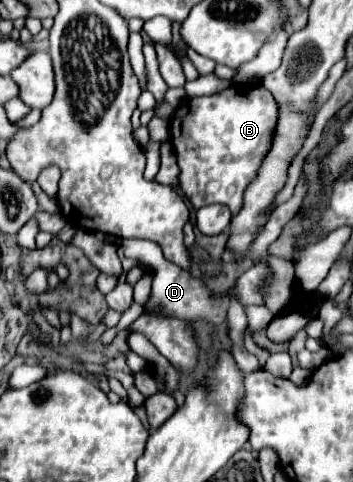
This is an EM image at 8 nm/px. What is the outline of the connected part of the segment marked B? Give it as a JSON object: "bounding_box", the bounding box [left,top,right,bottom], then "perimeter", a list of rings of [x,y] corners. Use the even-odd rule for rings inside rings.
{"bounding_box":[171,84,275,215],"perimeter":[[[260,84],[229,87],[211,97],[193,97],[175,113],[171,143],[181,167],[181,189],[195,209],[211,203],[227,205],[233,215],[241,209],[243,189],[255,177],[259,161],[263,161],[271,147],[275,115],[275,99]],[[262,91],[269,97],[262,97]]]}

